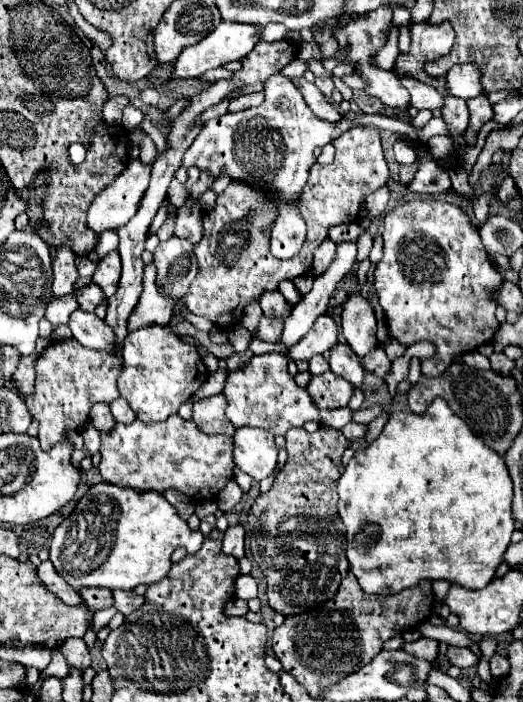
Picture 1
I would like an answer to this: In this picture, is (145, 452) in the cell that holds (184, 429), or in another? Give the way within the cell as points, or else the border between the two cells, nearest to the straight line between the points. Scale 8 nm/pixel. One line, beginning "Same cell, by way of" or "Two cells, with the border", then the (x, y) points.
Same cell, by way of (165, 442)

